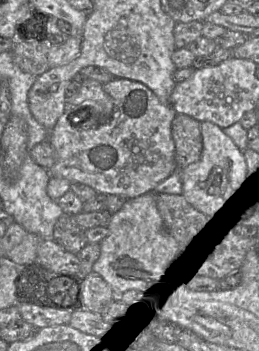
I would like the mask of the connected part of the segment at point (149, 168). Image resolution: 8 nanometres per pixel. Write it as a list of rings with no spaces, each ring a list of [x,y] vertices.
[[[113,78],[103,89],[114,100],[113,118],[98,128],[84,128],[87,115],[76,112],[80,105],[69,105],[49,133],[56,161],[48,170],[51,177],[90,186],[98,194],[121,195],[127,199],[153,192],[176,169],[175,144],[171,125],[176,112],[168,102],[161,102],[145,84]]]

